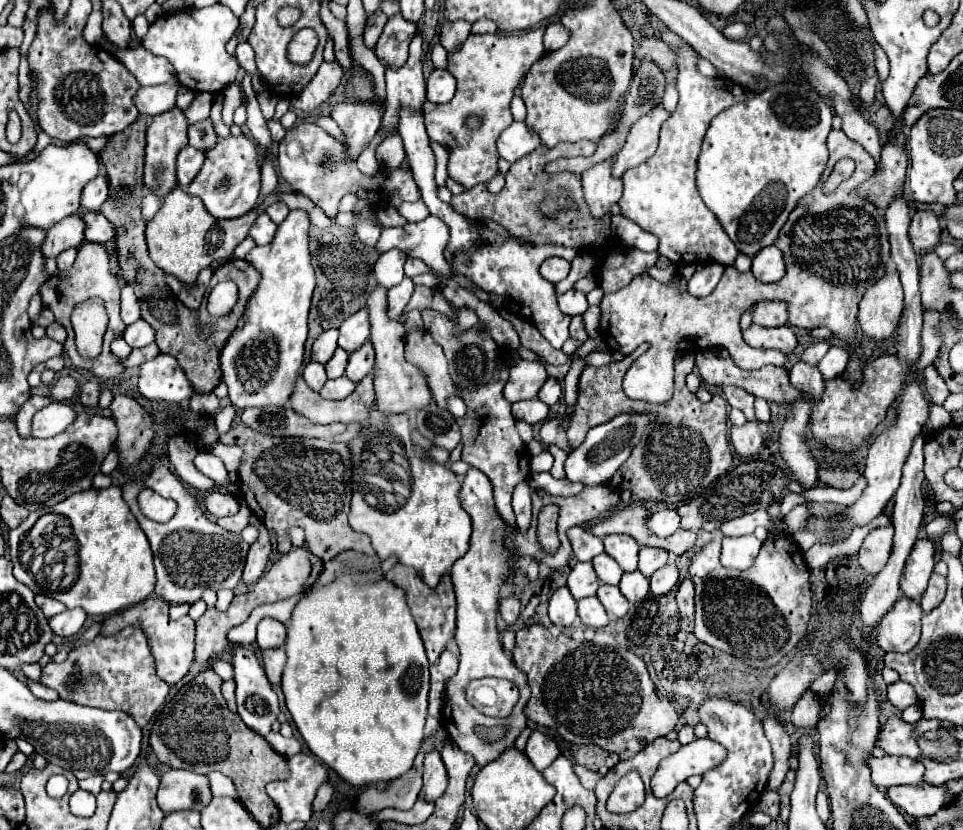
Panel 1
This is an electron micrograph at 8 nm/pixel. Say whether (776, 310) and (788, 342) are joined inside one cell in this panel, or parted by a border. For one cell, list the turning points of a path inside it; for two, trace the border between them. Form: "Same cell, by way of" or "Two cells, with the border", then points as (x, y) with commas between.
Two cells, with the border (753, 323), (768, 328), (777, 328), (789, 325)

